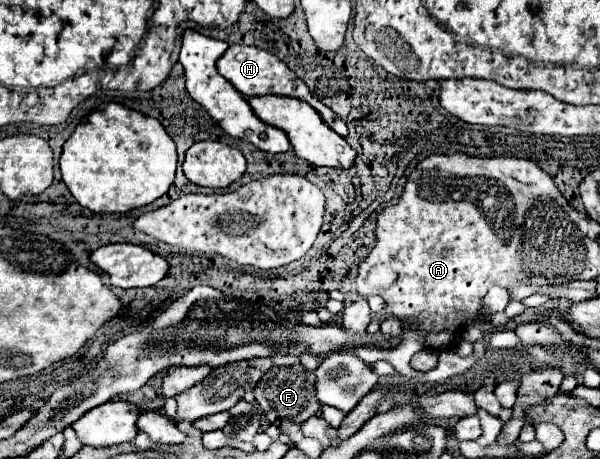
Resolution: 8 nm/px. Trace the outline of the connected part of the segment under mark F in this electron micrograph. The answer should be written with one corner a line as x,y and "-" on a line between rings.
296,363
296,365
290,365
290,367
272,367
270,371
266,371
262,375
258,385
254,387
256,403
264,411
266,419
270,423
274,423
292,443
302,441
304,435
300,431
300,425
306,419
310,419
312,415
318,413
320,403
316,399
314,381
316,381
316,375
312,371
306,371
300,363

